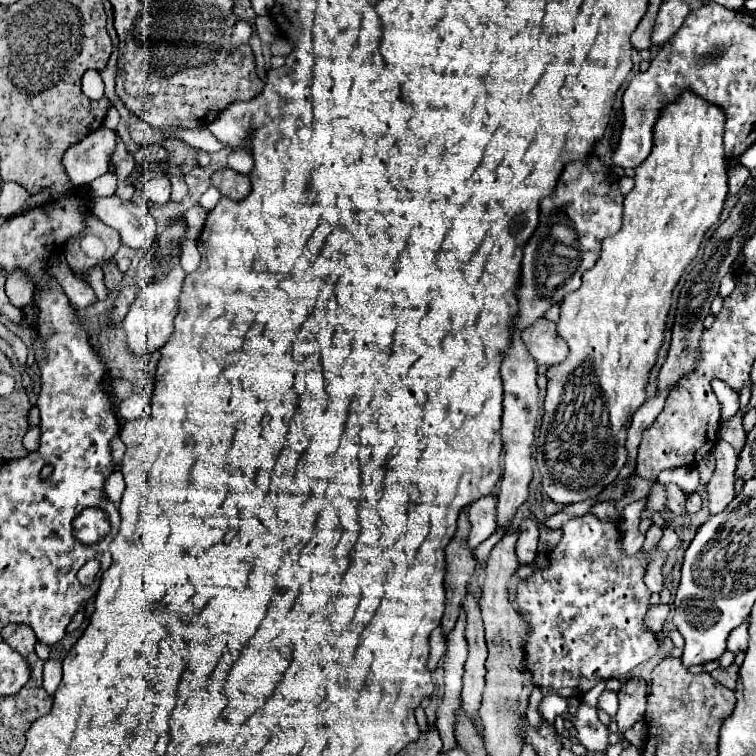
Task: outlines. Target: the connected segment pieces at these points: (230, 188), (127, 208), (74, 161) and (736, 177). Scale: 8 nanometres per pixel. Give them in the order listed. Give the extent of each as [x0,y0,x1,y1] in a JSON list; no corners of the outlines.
[[212,168,252,200],[94,194,156,250],[64,126,116,184],[728,164,750,196]]

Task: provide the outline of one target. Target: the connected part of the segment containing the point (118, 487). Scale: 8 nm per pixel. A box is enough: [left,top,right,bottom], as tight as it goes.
[106,470,124,504]

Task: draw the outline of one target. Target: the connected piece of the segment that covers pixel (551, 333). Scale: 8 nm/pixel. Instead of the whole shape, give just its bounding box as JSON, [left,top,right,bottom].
[522,318,568,366]

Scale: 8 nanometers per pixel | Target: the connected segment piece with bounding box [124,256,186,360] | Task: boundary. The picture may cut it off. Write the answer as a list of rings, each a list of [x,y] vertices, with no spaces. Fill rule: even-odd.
[[[178,256],[168,258],[168,270],[166,274],[150,282],[142,288],[140,298],[130,306],[130,312],[124,318],[124,330],[126,330],[126,344],[130,354],[138,356],[140,360],[148,360],[156,350],[160,350],[170,334],[174,332],[174,316],[178,314],[178,296],[182,292],[182,282],[184,282],[184,270],[180,266]]]

